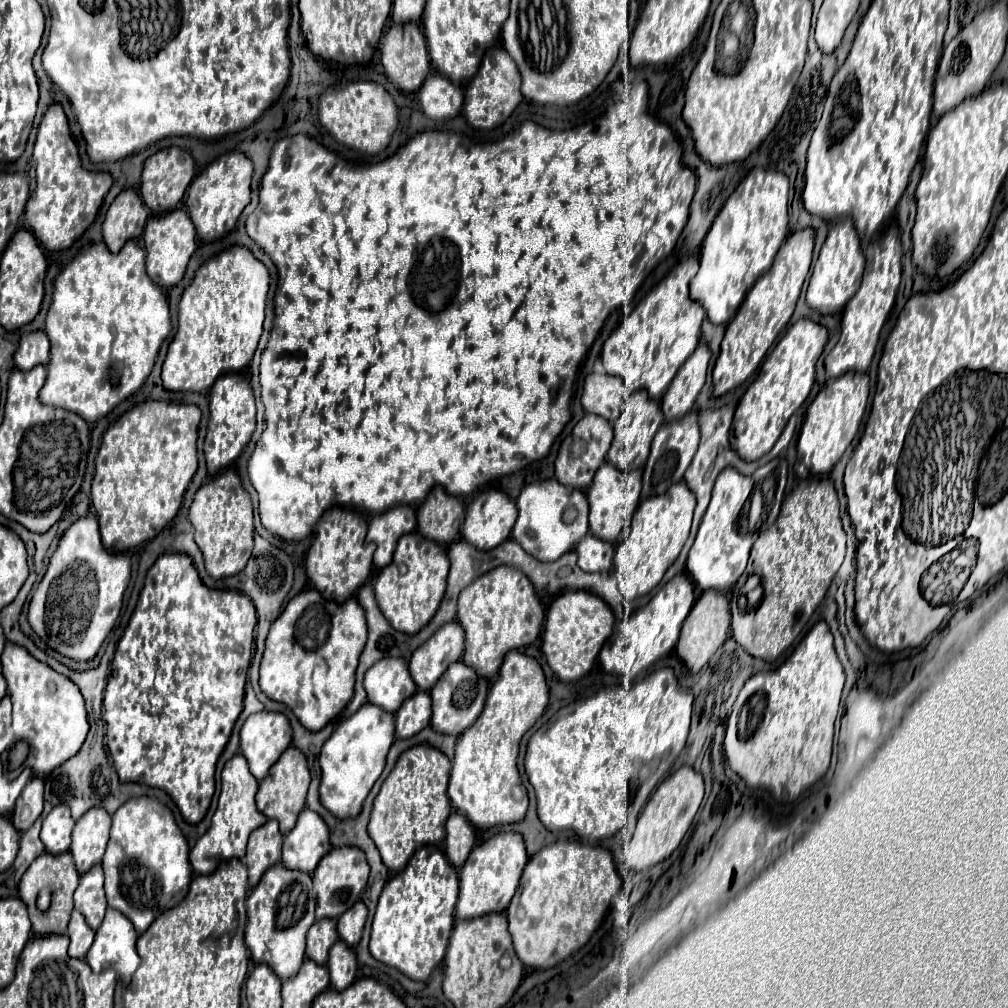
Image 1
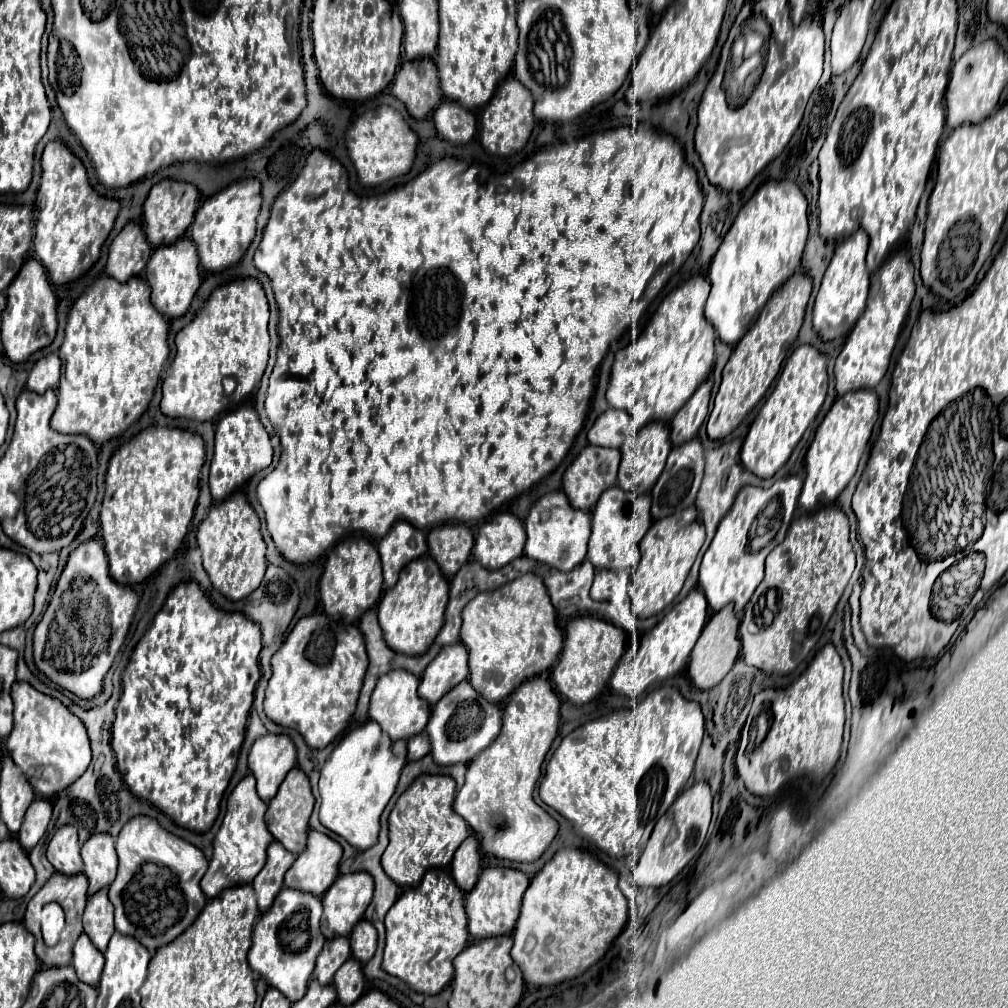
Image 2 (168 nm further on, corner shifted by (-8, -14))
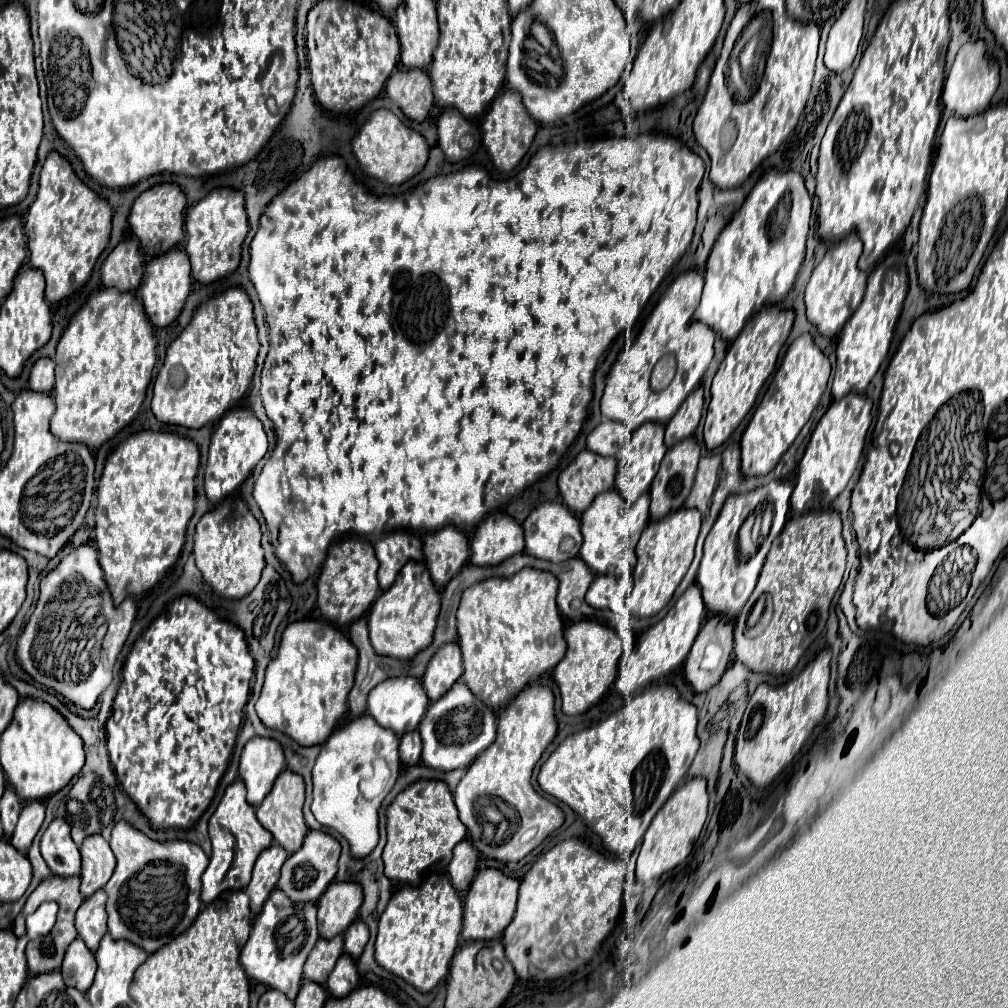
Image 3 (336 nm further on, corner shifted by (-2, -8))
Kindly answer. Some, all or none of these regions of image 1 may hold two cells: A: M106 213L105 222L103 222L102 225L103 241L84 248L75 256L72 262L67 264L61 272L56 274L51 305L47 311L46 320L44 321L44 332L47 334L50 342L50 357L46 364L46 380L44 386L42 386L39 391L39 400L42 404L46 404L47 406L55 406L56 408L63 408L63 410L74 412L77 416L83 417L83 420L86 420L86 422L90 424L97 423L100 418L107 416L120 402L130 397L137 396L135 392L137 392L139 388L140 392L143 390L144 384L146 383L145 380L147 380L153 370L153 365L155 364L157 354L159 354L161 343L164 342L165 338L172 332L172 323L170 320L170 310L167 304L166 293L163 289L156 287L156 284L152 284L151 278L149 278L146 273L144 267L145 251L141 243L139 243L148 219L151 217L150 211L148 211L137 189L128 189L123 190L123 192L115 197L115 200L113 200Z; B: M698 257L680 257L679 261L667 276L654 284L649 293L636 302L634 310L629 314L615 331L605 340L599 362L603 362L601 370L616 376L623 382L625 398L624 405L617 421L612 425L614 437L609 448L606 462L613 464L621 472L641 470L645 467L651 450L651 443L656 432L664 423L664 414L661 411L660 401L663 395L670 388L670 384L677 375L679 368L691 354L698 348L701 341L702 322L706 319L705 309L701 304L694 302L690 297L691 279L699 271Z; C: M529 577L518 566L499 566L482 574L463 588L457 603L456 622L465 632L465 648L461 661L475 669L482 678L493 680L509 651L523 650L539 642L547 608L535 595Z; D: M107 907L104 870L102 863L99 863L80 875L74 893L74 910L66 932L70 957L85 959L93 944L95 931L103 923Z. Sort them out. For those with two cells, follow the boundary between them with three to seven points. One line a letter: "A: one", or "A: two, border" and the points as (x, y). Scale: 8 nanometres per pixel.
A: two, border (103, 241), (111, 252), (119, 251), (128, 240), (135, 239), (138, 242)
B: two, border (627, 396), (631, 392), (645, 390), (649, 396), (659, 401)
C: one
D: two, border (74, 909), (82, 915), (86, 923), (94, 931)

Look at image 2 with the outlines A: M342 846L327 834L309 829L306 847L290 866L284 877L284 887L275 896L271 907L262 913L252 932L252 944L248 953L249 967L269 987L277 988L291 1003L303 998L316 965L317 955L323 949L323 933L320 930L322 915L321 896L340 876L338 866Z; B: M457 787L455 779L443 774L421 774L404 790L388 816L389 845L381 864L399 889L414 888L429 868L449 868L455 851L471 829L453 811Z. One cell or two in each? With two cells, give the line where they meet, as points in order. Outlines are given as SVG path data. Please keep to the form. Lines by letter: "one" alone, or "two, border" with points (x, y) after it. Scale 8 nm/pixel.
A: two, border (284, 886), (303, 889), (320, 897)
B: one

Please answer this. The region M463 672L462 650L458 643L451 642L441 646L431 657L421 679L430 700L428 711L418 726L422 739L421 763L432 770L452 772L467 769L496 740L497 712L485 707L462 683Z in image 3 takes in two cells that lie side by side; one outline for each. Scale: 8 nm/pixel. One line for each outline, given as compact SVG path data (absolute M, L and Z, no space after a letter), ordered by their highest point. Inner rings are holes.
M451 642L439 648L431 657L421 679L430 703L439 700L456 684L464 672L462 650L458 643Z
M461 679L439 700L430 703L418 731L422 739L421 763L432 770L452 772L467 769L496 740L497 712L473 695Z

